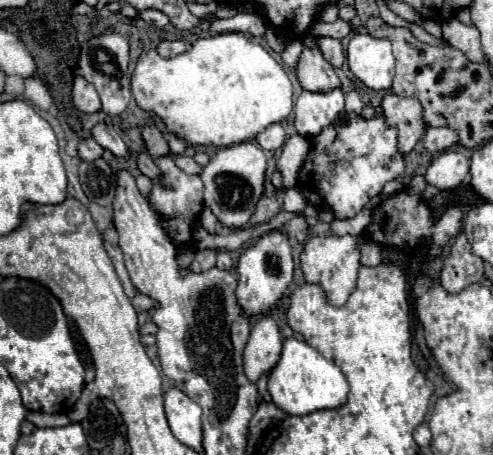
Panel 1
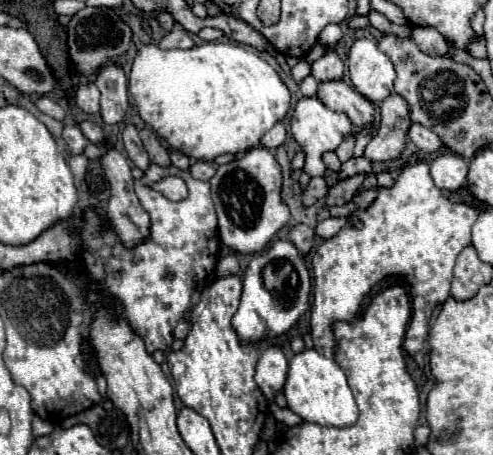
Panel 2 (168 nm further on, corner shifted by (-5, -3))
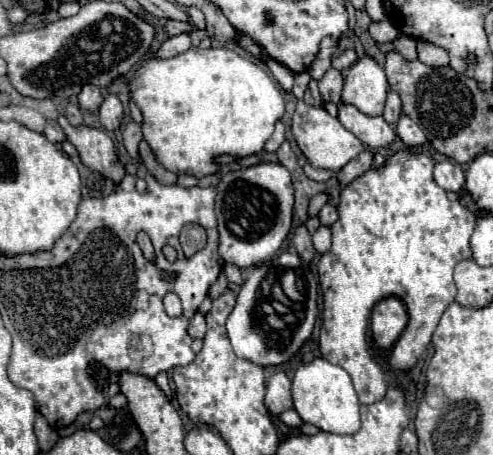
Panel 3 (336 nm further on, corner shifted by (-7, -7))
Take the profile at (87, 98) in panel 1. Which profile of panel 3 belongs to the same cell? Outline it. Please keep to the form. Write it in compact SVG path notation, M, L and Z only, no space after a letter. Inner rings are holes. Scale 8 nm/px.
M83 85L81 93L79 93L79 107L85 111L97 111L101 103L103 103L101 89L95 85Z

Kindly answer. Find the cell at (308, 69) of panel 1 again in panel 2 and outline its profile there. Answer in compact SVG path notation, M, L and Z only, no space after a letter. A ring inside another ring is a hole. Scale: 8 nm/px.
M341 79L319 81L317 97L333 111L347 113L349 119L359 125L369 125L373 121L373 105L357 93L353 87L345 85Z

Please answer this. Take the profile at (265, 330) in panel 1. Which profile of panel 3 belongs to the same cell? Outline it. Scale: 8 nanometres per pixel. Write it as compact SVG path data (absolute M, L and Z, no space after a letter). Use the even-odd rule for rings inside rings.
M275 373L267 385L267 395L265 395L265 407L269 409L271 415L281 415L287 409L293 409L293 399L291 399L291 381L287 379L285 373Z

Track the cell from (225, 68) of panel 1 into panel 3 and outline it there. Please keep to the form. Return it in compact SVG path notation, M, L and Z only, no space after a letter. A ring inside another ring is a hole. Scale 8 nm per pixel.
M232 43L209 49L191 47L171 59L147 59L131 79L131 95L143 113L141 129L157 161L171 173L187 173L197 179L217 171L215 157L219 155L247 157L261 153L275 123L285 113L285 103L275 81L248 52Z

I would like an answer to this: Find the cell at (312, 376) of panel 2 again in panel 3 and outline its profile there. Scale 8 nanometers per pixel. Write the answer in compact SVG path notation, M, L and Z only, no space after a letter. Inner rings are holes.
M315 359L295 371L293 377L293 403L295 411L305 423L317 425L321 431L329 433L355 433L359 431L359 401L353 389L351 377L339 365L329 363L327 359Z

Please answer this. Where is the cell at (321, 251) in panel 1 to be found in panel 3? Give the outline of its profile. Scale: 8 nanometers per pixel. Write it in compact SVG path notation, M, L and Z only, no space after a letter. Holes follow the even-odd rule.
M399 149L387 157L383 167L371 167L353 183L349 183L341 191L341 201L337 205L339 219L329 227L333 245L321 255L317 263L319 283L323 289L323 317L321 317L321 335L319 349L321 355L343 367L355 385L359 395L359 403L369 405L377 403L387 393L387 371L379 365L369 351L369 317L373 307L385 297L399 297L409 313L409 321L405 331L399 335L395 345L391 347L385 363L393 371L409 371L417 359L425 353L431 343L431 335L447 309L453 303L457 287L453 281L453 269L459 261L471 257L469 237L475 229L477 217L463 207L459 201L449 201L447 193L433 181L433 159L425 153L415 153L411 149Z

